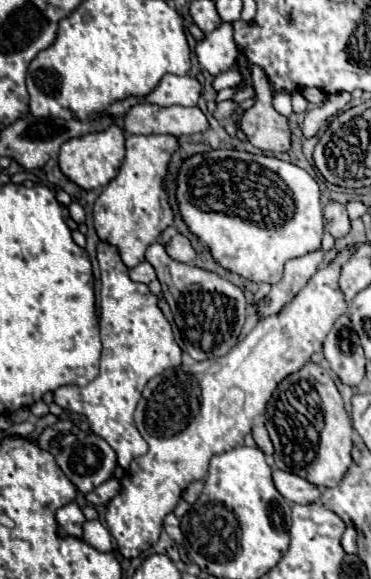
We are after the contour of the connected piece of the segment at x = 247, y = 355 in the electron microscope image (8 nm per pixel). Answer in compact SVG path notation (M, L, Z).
M347 246L329 264L319 266L319 270L305 284L305 288L301 288L301 292L297 292L297 296L289 304L285 304L279 314L261 318L257 326L229 354L217 360L203 360L191 366L165 370L163 374L149 380L149 384L145 384L141 400L135 408L135 424L145 442L149 444L149 452L133 460L133 464L121 478L123 490L107 504L105 512L107 526L125 558L139 556L143 550L151 548L159 540L159 534L163 530L163 518L173 512L187 484L193 480L203 480L203 476L207 476L209 460L213 454L227 452L237 444L243 444L243 438L251 432L255 416L265 412L265 404L277 384L291 372L297 372L305 362L309 362L313 352L321 350L333 322L339 316L347 314L349 308L339 288L339 270L353 256L353 252L355 248Z

